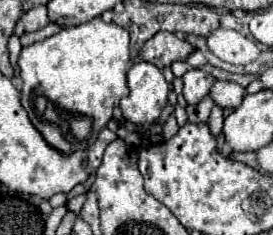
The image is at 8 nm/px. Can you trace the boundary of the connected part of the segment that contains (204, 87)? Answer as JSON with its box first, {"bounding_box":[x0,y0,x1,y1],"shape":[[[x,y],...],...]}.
{"bounding_box":[184,70,216,104],"shape":[[[188,70],[184,76],[184,98],[188,104],[198,104],[202,98],[210,94],[210,88],[214,86],[216,78],[204,70]]]}

